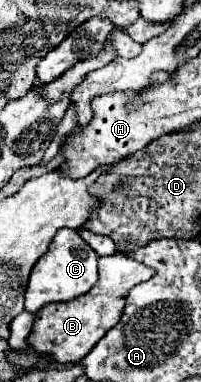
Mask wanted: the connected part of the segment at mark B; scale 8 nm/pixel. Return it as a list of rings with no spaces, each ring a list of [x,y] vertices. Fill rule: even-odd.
[[[113,253],[109,257],[99,257],[99,281],[83,297],[77,297],[75,301],[45,305],[35,315],[33,331],[27,343],[39,349],[39,353],[51,355],[57,363],[79,363],[95,347],[95,343],[119,323],[125,309],[127,293],[135,285],[151,279],[153,275],[155,271],[151,267],[145,267],[129,255]]]

